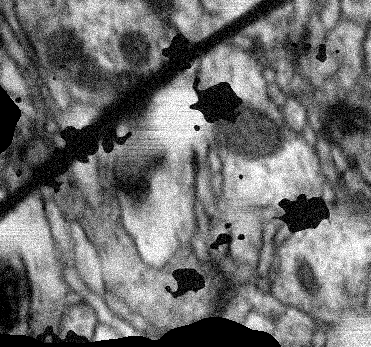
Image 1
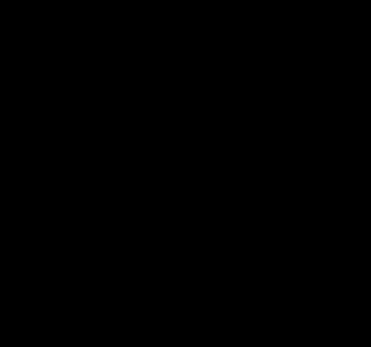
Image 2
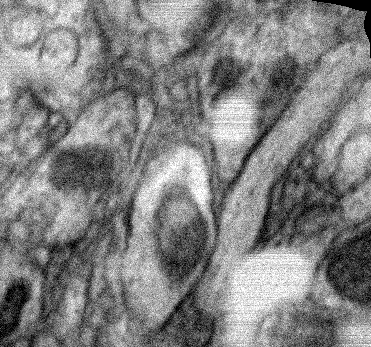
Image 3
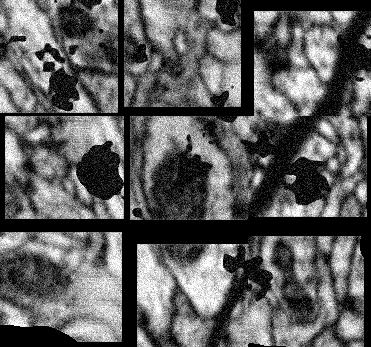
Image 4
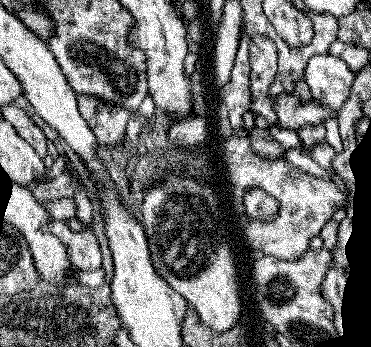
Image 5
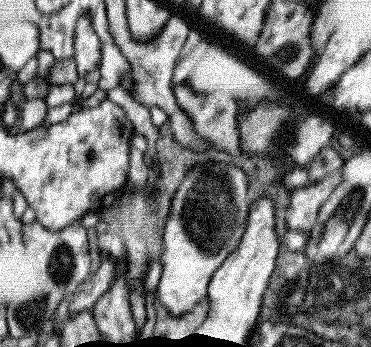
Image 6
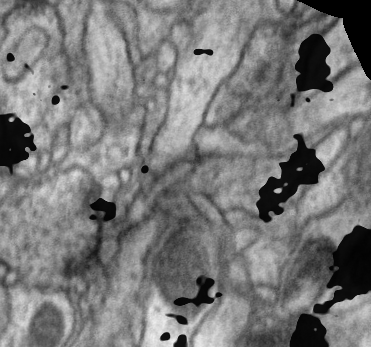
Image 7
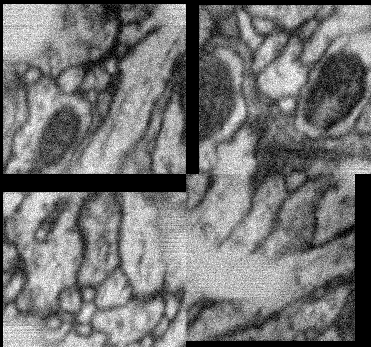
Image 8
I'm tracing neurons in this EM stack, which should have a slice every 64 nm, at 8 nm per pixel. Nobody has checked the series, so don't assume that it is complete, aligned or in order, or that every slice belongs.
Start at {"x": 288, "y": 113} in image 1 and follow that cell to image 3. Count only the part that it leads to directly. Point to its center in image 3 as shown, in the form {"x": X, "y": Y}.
{"x": 33, "y": 147}

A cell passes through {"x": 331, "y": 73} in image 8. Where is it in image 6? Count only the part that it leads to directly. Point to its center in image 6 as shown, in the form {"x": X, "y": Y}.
{"x": 341, "y": 220}

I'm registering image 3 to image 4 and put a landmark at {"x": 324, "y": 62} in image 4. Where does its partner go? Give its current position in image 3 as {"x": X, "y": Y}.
{"x": 56, "y": 66}

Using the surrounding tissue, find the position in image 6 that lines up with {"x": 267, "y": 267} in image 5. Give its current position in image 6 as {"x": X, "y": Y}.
{"x": 69, "y": 236}

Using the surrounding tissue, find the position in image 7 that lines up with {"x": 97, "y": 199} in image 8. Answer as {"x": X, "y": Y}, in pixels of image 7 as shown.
{"x": 67, "y": 35}

